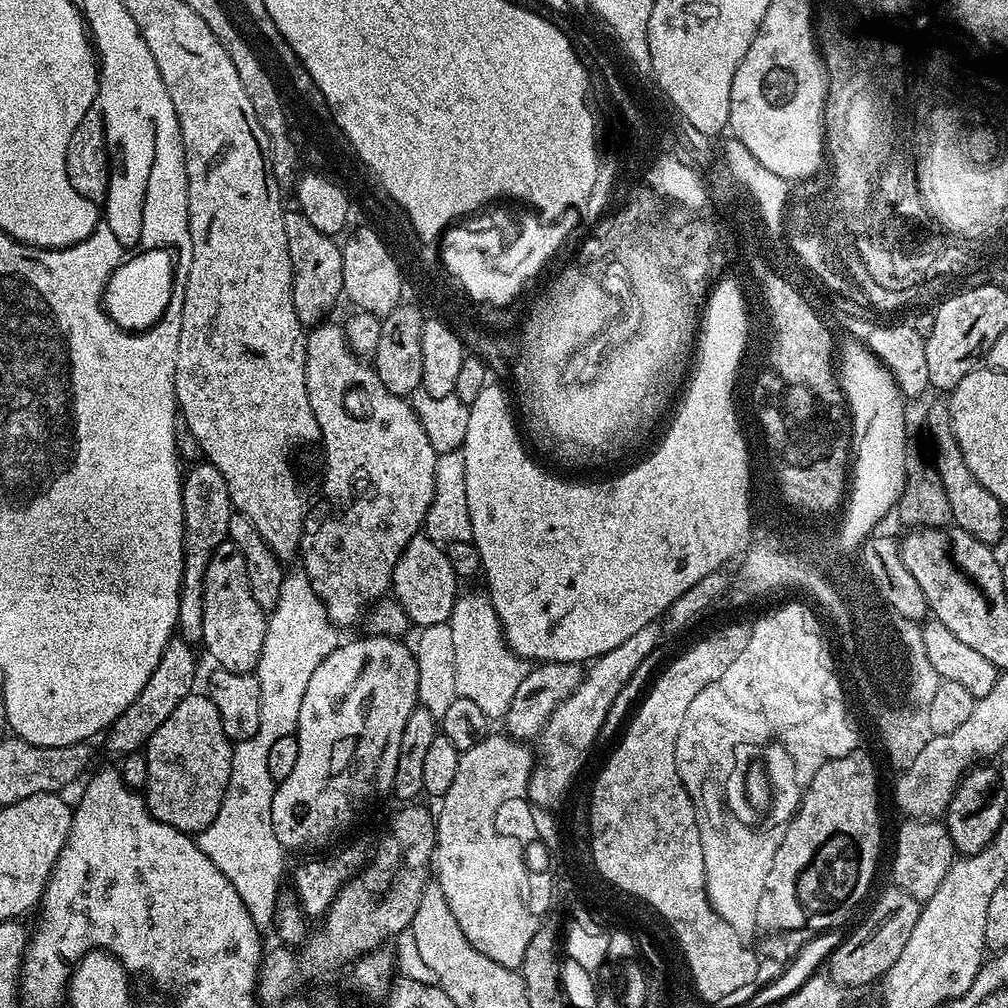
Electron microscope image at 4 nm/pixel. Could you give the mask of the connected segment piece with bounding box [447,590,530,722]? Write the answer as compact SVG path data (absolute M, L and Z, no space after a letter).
M461 591L457 595L454 610L447 623L450 626L450 635L454 637L456 694L462 698L470 698L470 702L477 704L482 714L488 716L489 721L503 721L506 710L510 710L510 702L514 702L518 686L522 686L526 679L529 661L524 660L504 643L500 619L487 591Z

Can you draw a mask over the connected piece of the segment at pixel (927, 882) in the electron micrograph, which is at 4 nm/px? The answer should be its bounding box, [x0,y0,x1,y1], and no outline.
[892,818,956,904]

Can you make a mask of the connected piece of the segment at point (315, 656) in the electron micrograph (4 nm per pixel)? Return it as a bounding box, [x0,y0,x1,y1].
[196,570,342,930]

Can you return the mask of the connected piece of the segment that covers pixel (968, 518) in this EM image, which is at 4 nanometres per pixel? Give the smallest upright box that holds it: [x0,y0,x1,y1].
[928,403,1005,546]

